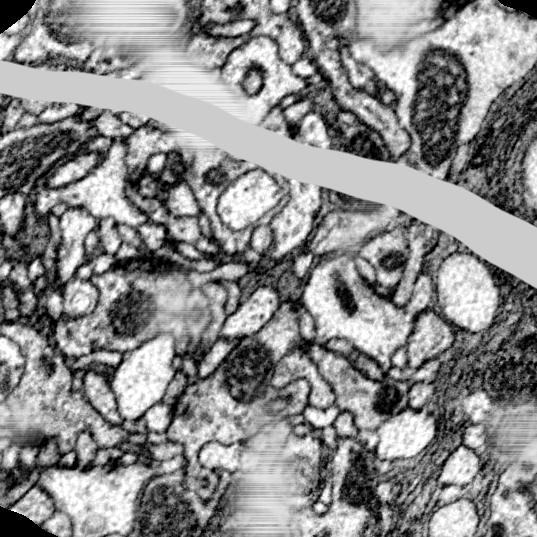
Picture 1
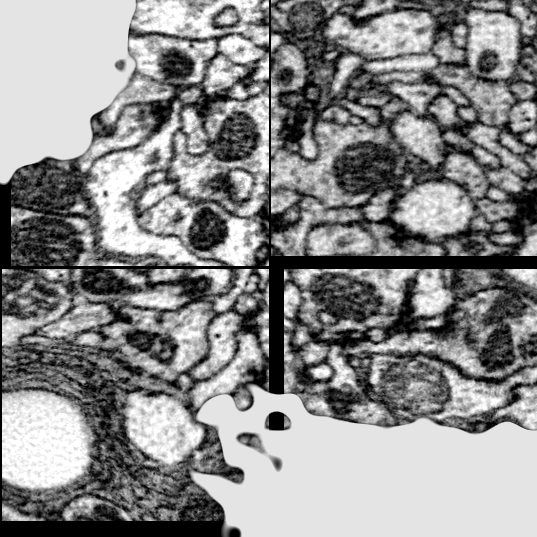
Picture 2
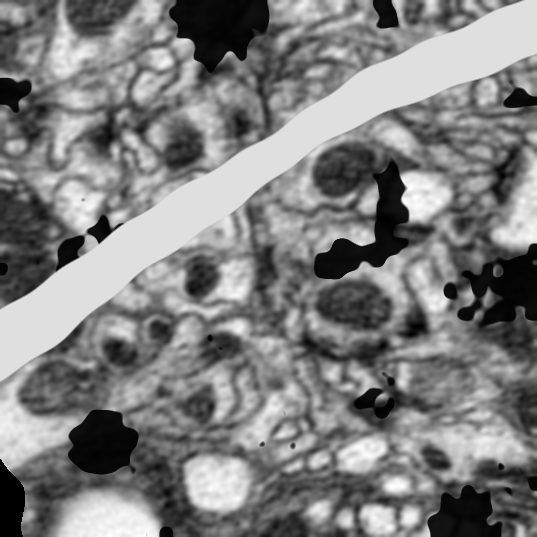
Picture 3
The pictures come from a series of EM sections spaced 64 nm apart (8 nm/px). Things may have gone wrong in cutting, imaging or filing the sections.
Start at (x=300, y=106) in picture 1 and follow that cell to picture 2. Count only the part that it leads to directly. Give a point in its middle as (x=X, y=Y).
(x=153, y=193)

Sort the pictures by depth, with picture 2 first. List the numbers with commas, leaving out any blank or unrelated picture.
2, 3, 1

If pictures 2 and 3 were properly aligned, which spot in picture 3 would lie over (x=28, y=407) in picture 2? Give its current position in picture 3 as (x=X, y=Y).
(x=91, y=506)

